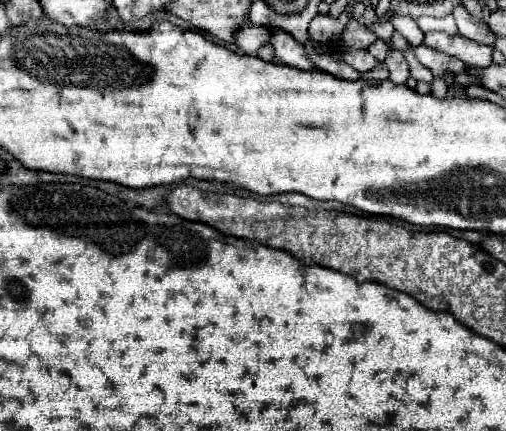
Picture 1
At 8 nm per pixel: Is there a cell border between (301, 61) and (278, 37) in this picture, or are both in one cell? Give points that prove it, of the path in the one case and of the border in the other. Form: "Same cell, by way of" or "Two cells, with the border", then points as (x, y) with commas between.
Same cell, by way of (278, 46)

